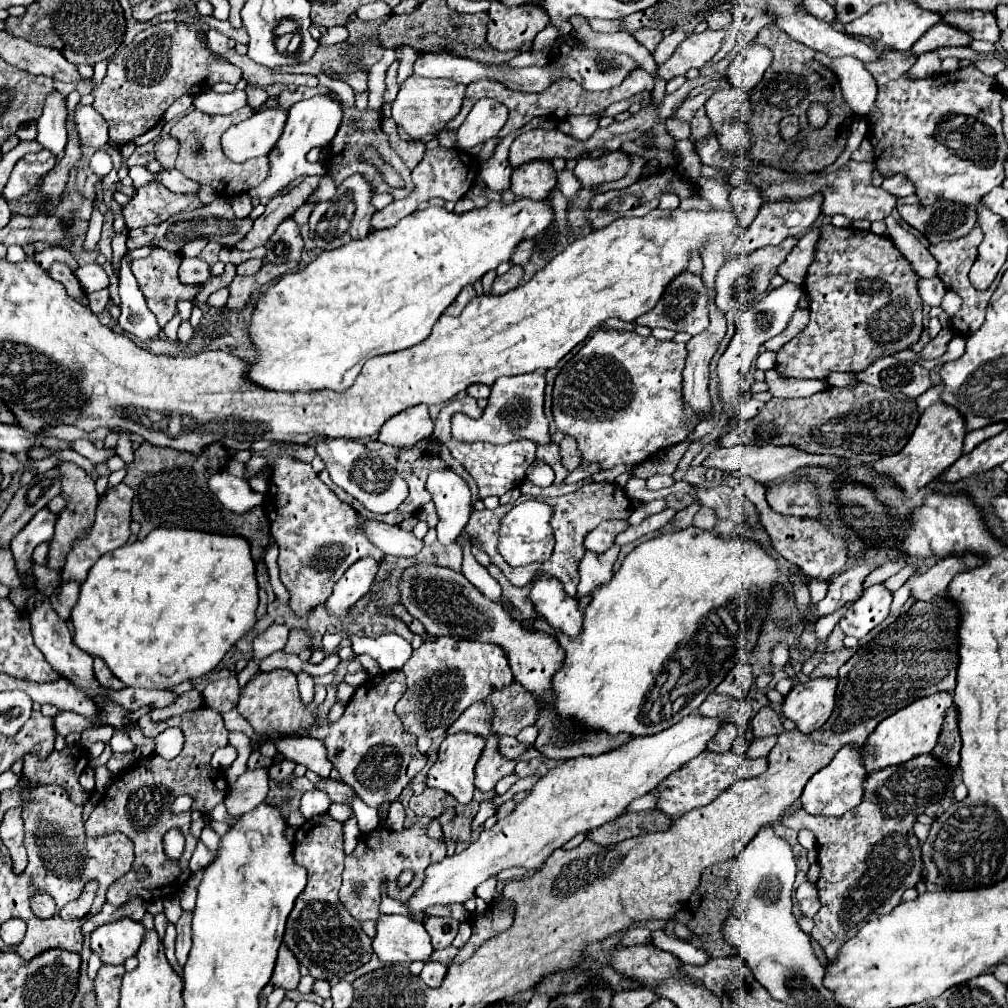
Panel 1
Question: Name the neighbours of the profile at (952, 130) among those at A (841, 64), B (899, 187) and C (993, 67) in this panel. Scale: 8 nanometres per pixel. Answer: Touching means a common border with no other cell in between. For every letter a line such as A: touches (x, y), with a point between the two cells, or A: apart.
A: touches (876, 87)
B: touches (905, 177)
C: touches (981, 71)

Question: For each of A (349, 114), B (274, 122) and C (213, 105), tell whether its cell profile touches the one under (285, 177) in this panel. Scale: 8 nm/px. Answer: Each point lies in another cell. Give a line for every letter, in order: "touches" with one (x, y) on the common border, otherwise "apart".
A: touches (338, 125)
B: touches (280, 133)
C: apart

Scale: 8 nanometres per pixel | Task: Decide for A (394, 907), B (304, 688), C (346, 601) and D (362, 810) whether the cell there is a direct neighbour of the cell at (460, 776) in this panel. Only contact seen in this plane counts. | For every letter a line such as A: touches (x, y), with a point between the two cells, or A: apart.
A: apart
B: apart
C: apart
D: apart

